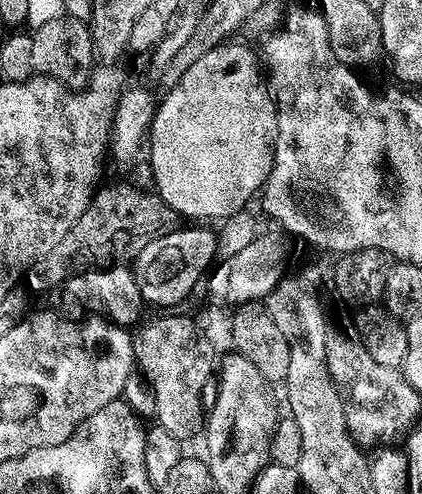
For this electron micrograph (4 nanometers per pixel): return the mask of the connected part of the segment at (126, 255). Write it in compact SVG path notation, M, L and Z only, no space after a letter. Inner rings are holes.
M133 184L101 190L91 197L88 208L80 216L80 220L76 220L76 224L68 228L68 233L60 239L60 244L56 244L56 248L52 248L46 258L41 258L27 268L24 286L31 295L54 290L57 286L59 289L72 276L89 270L107 270L115 263L133 263L134 258L140 256L141 250L152 244L152 240L168 236L179 225L179 215L168 208L168 204L164 204L157 193L140 190Z

